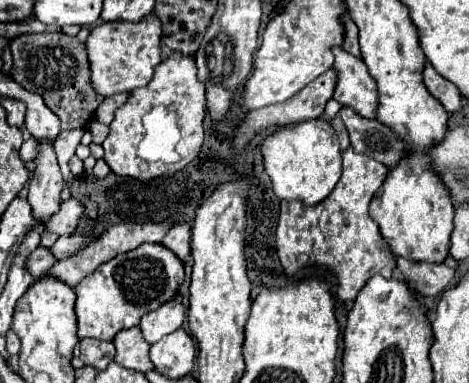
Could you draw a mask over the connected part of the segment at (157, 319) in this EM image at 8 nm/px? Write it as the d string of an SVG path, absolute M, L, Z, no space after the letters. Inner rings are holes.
M170 300L162 304L158 310L146 314L142 318L142 334L148 344L158 342L162 336L178 330L184 322L184 306L178 300Z

